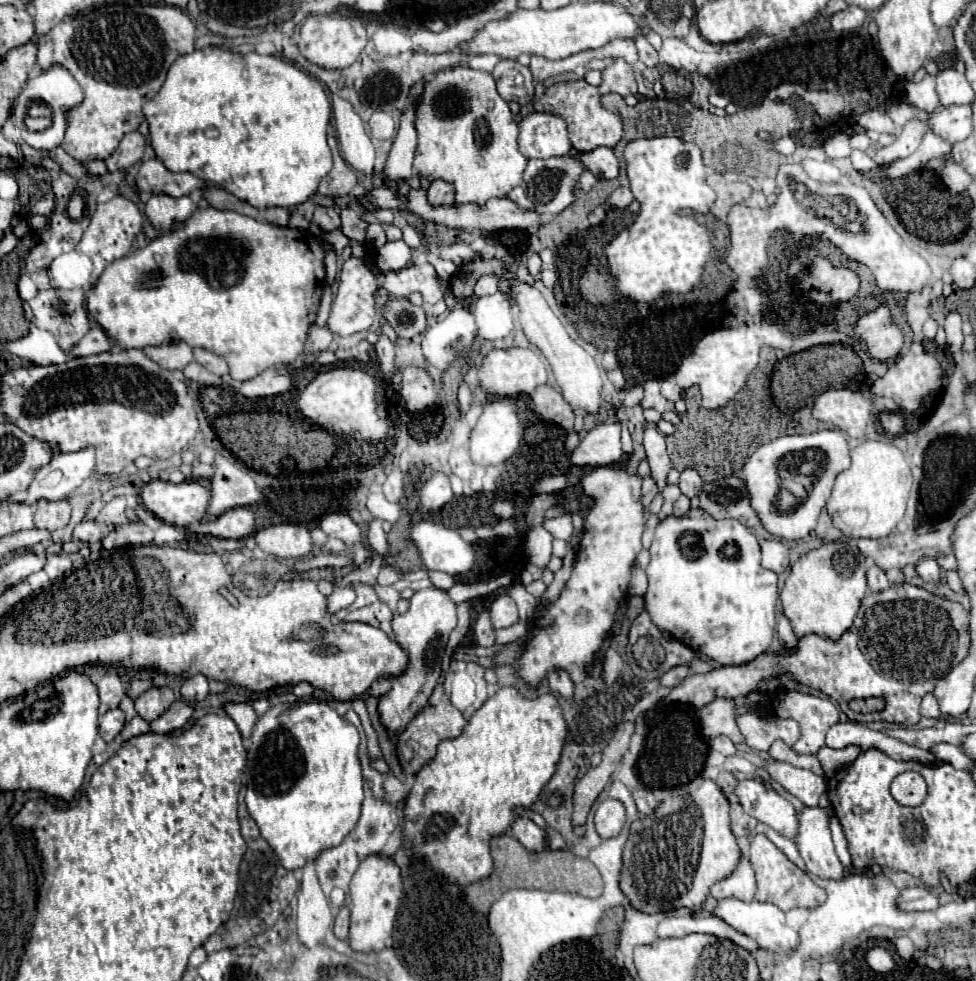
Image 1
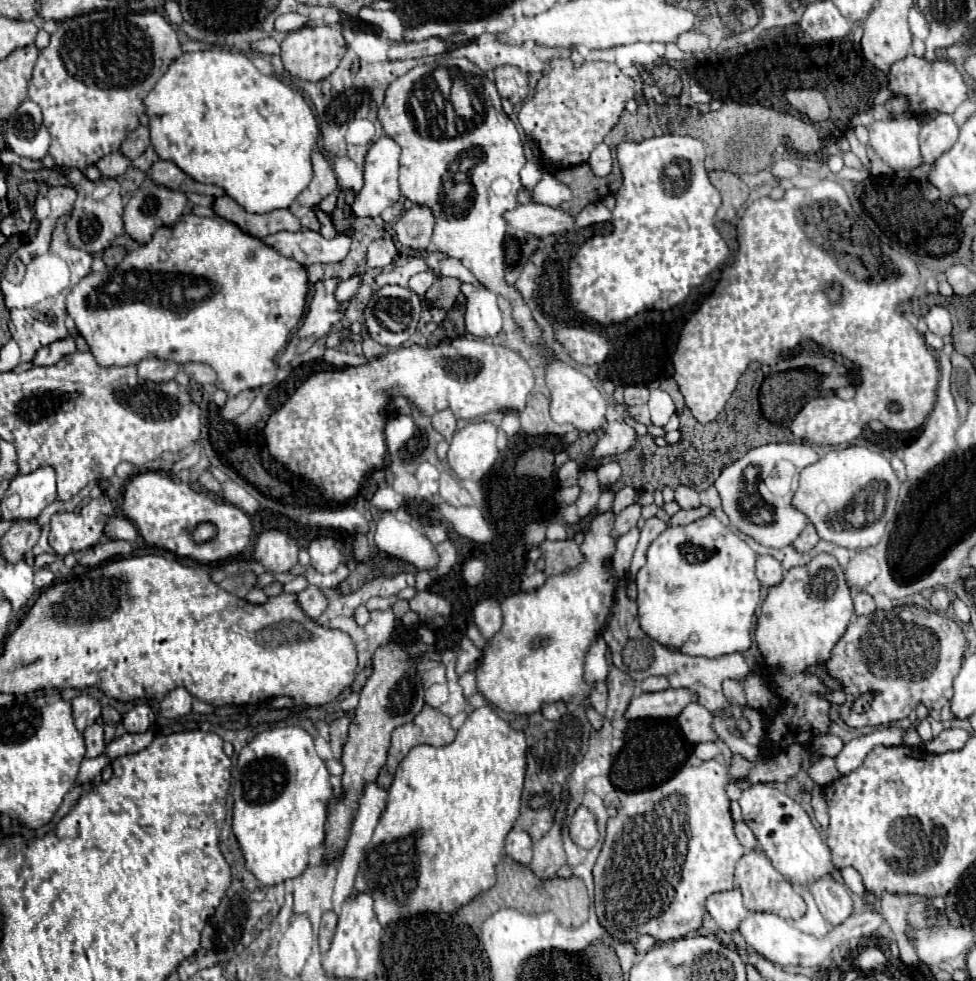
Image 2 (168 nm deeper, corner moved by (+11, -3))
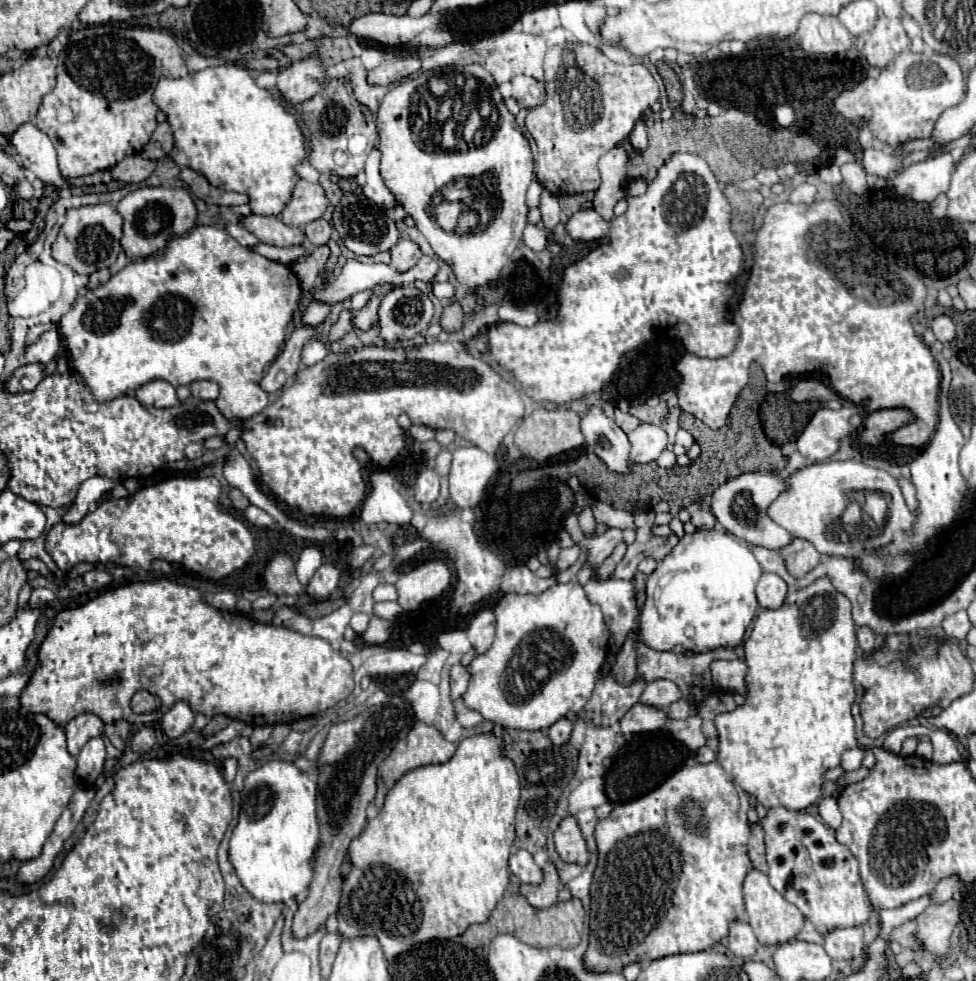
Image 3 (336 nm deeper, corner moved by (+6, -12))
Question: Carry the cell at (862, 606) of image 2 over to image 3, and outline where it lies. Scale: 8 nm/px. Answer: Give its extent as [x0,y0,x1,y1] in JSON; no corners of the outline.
[856,626,876,654]

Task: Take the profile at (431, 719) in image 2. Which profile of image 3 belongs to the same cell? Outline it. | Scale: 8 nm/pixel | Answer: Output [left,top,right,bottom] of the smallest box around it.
[374,722,456,808]

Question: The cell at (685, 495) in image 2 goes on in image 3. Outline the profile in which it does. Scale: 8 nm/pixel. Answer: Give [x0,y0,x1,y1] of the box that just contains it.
[690,510,716,530]

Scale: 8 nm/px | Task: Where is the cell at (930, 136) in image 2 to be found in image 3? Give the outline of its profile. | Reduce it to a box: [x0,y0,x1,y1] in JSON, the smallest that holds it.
[890,152,954,202]

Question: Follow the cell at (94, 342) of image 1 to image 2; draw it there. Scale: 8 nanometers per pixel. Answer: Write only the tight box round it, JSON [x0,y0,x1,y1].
[33,337,75,367]

